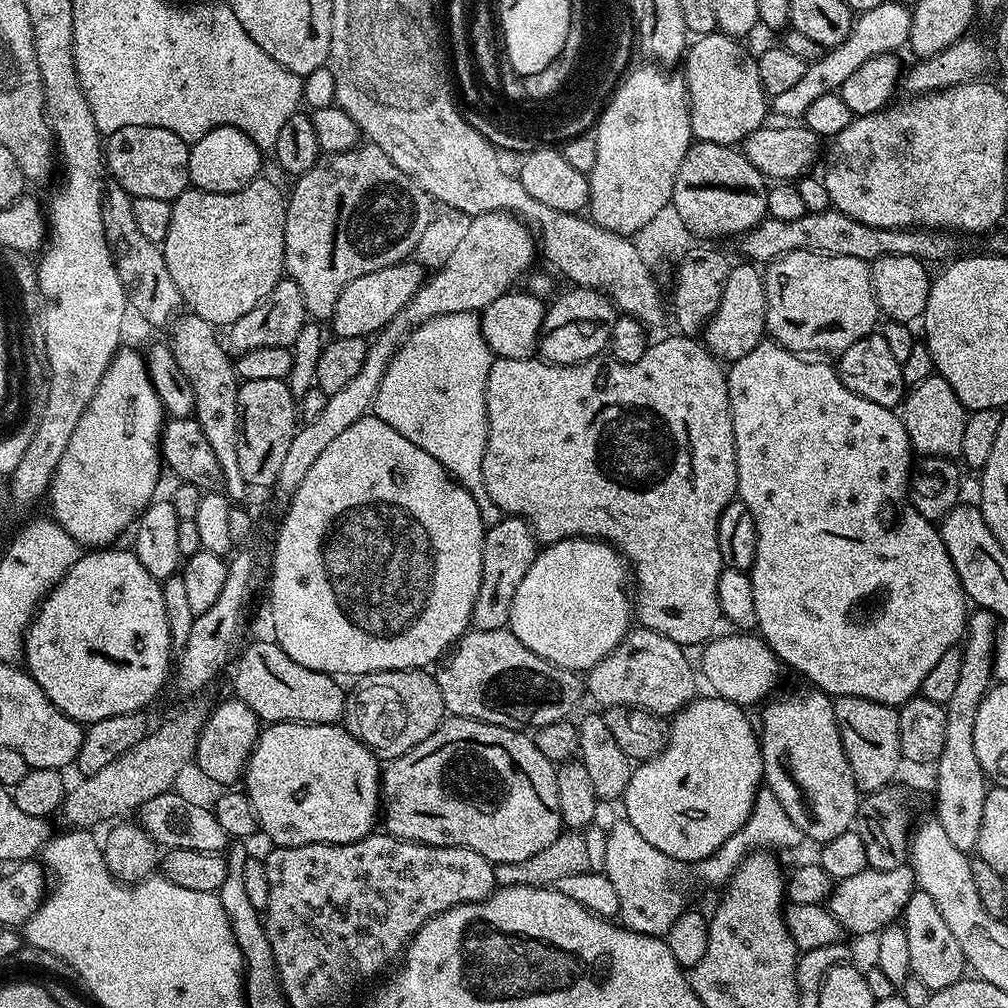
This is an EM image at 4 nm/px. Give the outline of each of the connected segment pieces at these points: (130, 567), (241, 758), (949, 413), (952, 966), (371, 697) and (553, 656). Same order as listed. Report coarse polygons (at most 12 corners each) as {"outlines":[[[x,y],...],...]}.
{"outlines":[[[135,551],[81,555],[26,670],[87,726],[147,709],[174,649]],[[235,698],[203,721],[195,767],[208,780],[241,779],[262,722]],[[946,378],[907,389],[902,419],[921,457],[955,457],[966,410]],[[930,894],[902,913],[911,975],[929,993],[965,979],[966,961]],[[419,668],[355,677],[343,727],[381,761],[446,718]],[[586,536],[537,551],[508,627],[587,673],[630,630],[630,568]]]}

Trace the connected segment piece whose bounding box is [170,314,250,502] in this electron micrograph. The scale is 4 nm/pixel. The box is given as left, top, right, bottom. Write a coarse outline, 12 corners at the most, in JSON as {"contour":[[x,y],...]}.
{"contour":[[181,314],[170,347],[194,386],[194,419],[240,502],[241,381],[217,325]]}

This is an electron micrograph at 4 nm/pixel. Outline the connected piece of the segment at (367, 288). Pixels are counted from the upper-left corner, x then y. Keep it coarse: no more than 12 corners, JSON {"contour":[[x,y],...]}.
{"contour":[[401,262],[342,290],[339,338],[381,332],[418,294],[426,272]]}

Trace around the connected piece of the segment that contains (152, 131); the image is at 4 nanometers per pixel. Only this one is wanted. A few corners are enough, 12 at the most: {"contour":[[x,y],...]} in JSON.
{"contour":[[162,126],[106,140],[111,179],[133,198],[187,192],[188,149]]}

